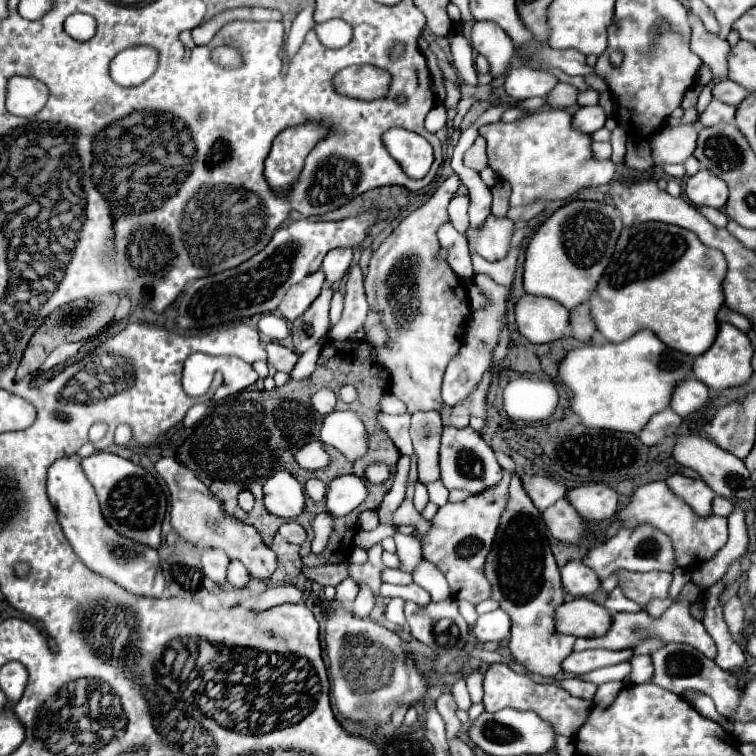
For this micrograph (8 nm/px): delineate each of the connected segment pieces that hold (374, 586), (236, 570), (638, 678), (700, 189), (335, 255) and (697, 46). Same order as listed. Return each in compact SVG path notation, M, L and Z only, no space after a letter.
M376 544L372 546L372 550L368 552L368 562L366 564L350 564L348 566L348 576L360 586L360 584L366 584L374 596L378 596L378 590L382 586L382 570L384 570L384 564L382 564L382 546Z
M232 560L228 566L228 582L236 588L244 588L250 582L250 574L244 570L244 566L240 566L240 562Z
M650 655L635 656L630 663L631 673L624 678L624 684L644 684L652 680L654 667Z
M702 168L698 174L686 180L686 196L692 204L704 204L720 210L728 200L728 186L710 170Z
M338 248L328 252L322 264L322 270L326 272L326 280L330 284L338 282L348 272L350 262L352 262L352 248Z
M700 20L692 24L692 46L690 48L702 58L702 62L710 64L714 76L720 76L722 80L728 78L726 76L728 74L726 56L730 52L730 44L718 38L716 34L708 32Z

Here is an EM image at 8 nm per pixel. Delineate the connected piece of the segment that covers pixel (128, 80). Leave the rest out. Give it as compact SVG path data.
M148 46L128 48L117 54L110 64L110 76L120 86L138 86L158 68L158 52Z

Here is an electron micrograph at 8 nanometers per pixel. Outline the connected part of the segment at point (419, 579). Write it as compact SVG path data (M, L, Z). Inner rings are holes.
M422 560L416 566L414 582L430 592L432 602L440 602L440 600L450 598L450 590L448 590L448 582L446 582L444 574L436 566L432 566L428 560Z

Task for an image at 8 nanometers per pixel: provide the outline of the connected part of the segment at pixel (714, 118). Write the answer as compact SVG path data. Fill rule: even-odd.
M712 98L710 104L706 106L706 110L702 112L702 126L718 126L718 124L728 124L734 120L736 108L728 106L724 102L720 102L718 98Z

